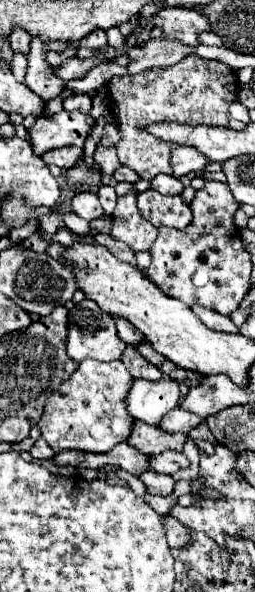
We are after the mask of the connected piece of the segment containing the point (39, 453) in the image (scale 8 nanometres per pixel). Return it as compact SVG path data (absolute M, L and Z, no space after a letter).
M39 438L39 440L31 446L29 454L31 454L35 460L49 460L49 458L53 458L53 456L55 456L55 452L45 444L45 440L43 440L43 438Z

